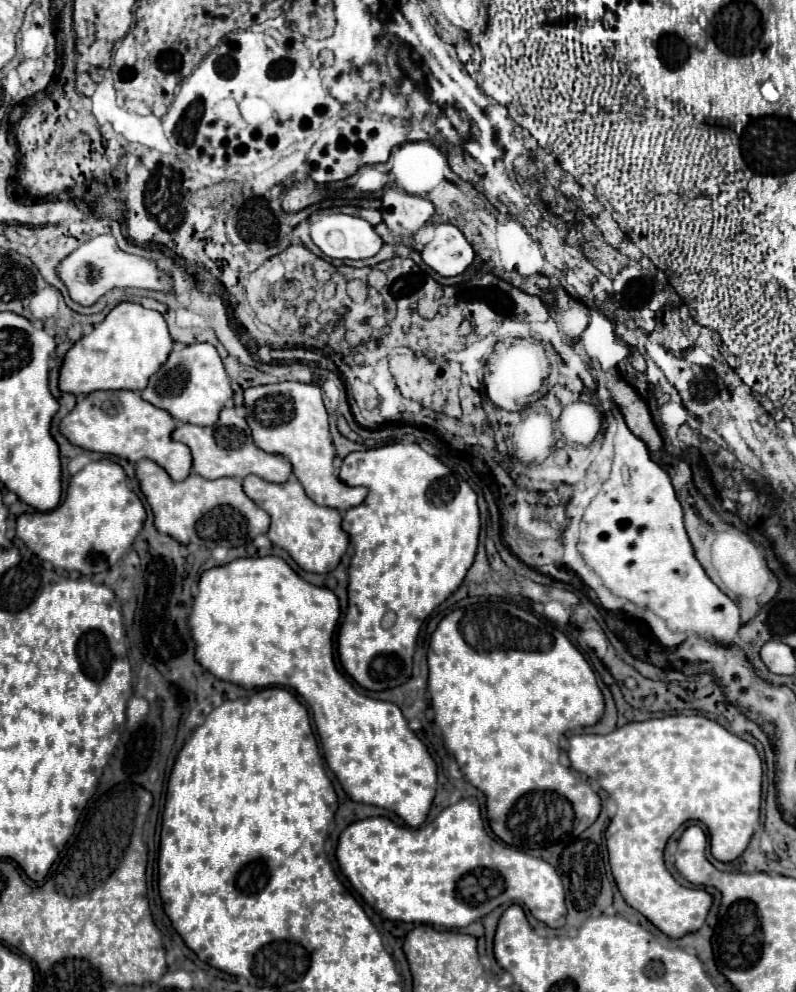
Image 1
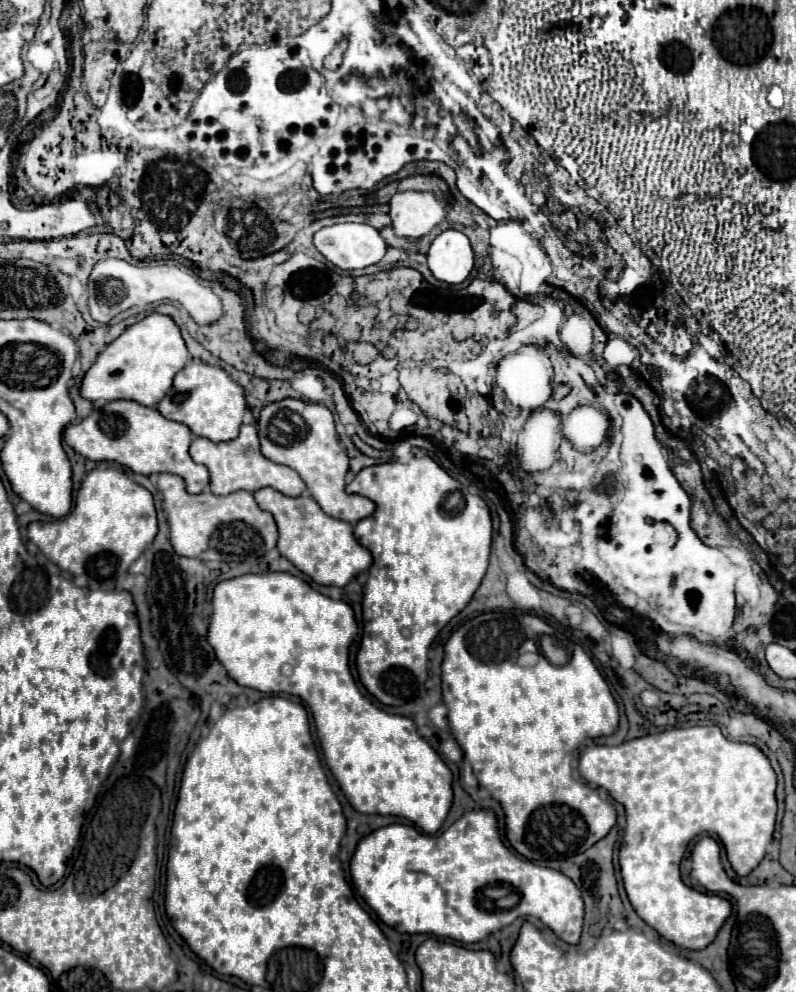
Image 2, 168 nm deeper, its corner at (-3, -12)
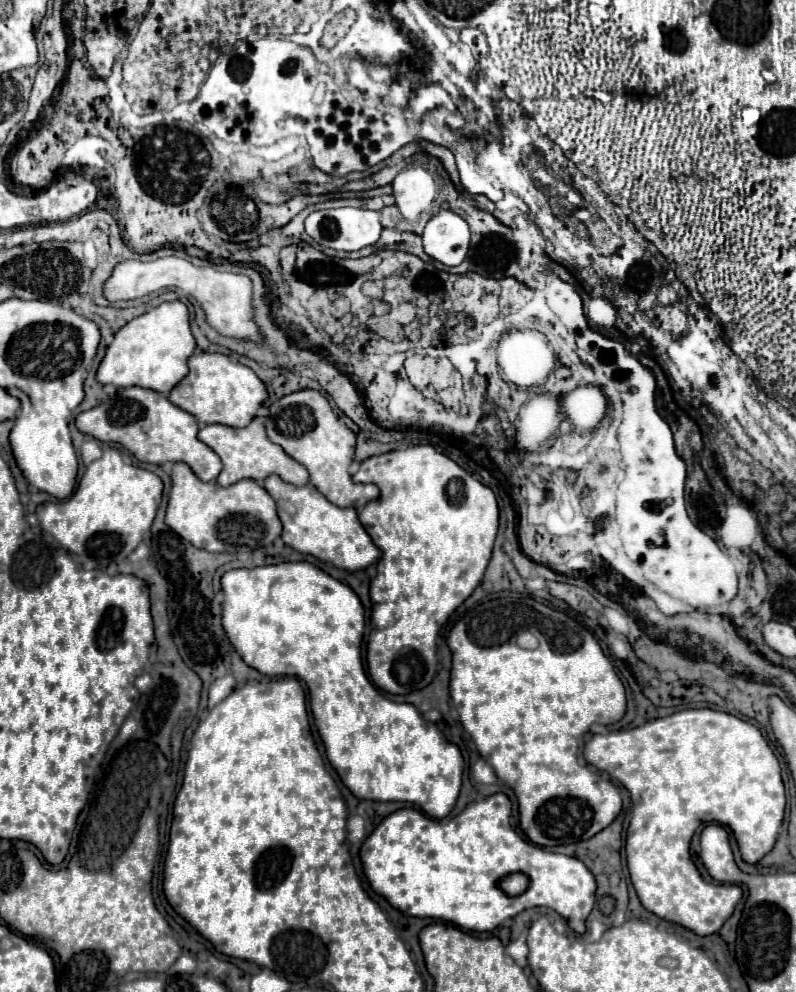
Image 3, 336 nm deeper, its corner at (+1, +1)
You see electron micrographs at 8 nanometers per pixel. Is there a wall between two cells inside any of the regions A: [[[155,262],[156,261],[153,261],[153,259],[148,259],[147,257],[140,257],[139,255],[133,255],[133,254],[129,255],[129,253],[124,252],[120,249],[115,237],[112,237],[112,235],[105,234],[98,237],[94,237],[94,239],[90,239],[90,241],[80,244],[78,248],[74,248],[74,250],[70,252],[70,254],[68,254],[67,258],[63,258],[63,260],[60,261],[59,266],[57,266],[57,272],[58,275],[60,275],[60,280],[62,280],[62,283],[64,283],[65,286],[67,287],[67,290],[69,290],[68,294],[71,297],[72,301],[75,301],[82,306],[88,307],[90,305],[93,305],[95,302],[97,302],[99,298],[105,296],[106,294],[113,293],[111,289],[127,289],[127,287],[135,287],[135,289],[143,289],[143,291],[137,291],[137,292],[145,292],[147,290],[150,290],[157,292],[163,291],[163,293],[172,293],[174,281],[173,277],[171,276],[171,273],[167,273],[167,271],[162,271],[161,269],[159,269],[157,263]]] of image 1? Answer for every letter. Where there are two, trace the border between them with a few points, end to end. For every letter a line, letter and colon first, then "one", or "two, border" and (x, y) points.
A: one

